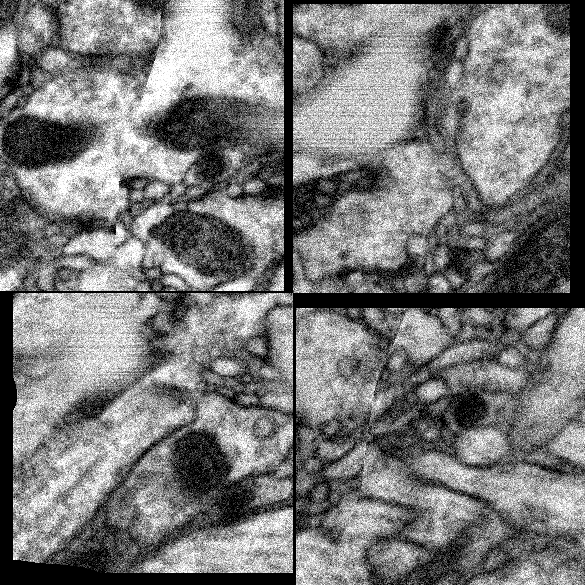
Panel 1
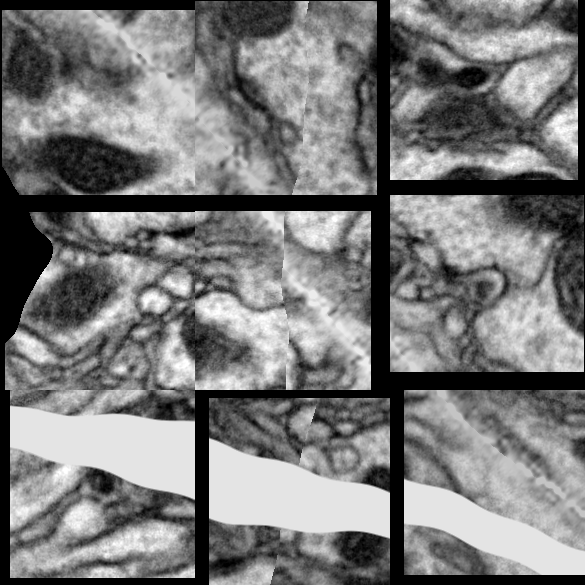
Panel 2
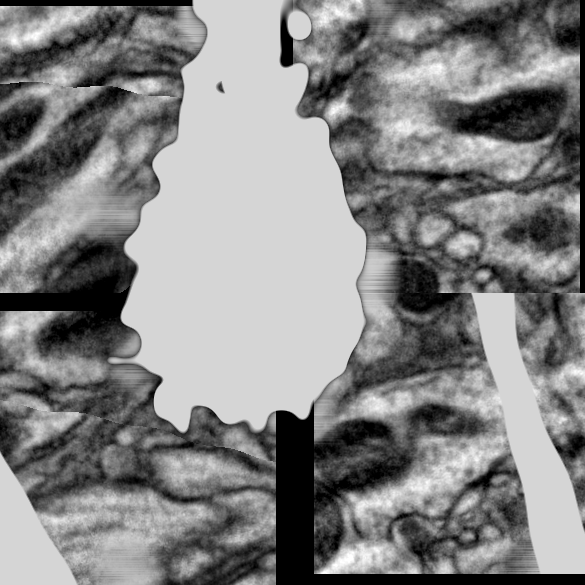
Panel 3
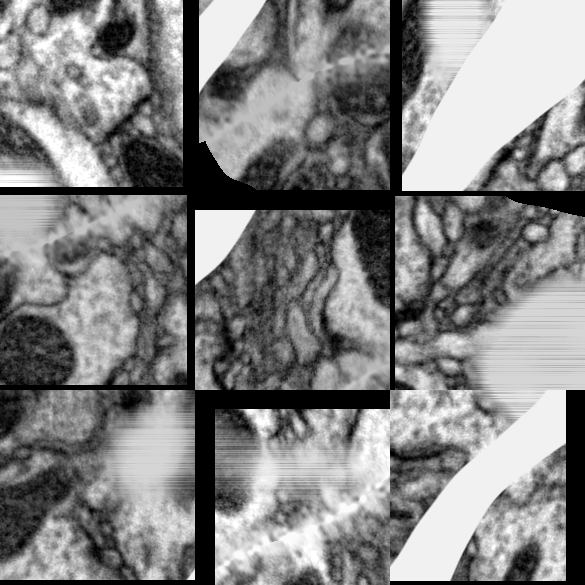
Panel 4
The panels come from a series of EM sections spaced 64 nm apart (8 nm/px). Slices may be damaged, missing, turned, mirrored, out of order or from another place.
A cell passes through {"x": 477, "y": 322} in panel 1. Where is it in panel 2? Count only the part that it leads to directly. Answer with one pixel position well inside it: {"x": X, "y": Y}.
{"x": 78, "y": 371}

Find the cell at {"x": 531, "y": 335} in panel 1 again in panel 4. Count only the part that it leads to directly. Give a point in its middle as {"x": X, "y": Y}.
{"x": 454, "y": 217}

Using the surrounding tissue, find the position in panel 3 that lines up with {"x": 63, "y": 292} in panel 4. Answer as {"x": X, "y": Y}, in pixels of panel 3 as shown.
{"x": 373, "y": 540}

